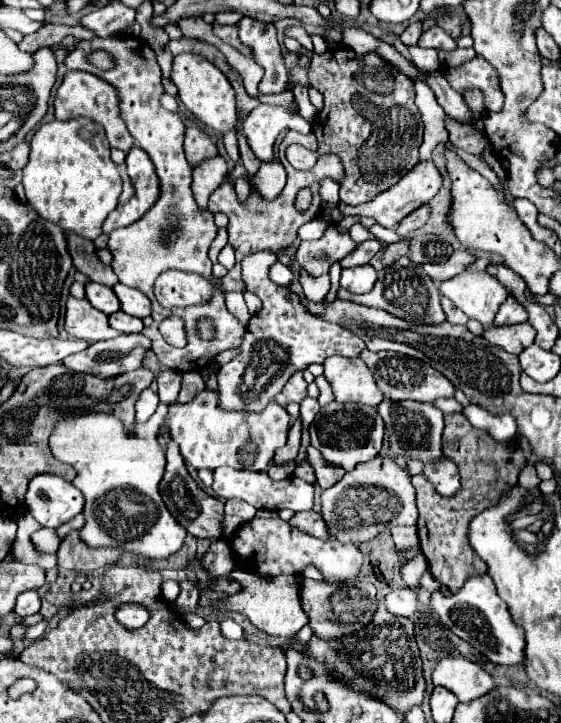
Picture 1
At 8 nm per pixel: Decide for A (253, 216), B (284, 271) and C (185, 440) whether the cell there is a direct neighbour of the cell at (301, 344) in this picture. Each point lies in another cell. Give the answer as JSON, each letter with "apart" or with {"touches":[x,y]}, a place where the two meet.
{"A":{"touches":[246,256]},"B":{"touches":[272,280]},"C":{"touches":[239,409]}}

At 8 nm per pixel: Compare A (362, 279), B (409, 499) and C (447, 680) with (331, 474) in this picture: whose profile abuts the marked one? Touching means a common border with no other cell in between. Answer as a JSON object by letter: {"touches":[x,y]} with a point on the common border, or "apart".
{"A":"apart","B":{"touches":[336,482]},"C":"apart"}

